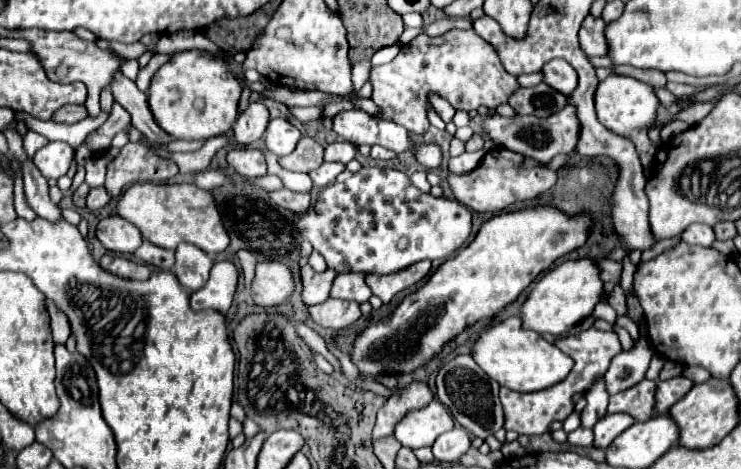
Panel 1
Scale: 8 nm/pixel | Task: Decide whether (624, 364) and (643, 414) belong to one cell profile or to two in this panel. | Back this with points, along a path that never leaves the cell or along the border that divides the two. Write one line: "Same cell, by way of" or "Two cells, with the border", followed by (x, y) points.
Two cells, with the border (610, 396), (622, 393), (646, 378)

